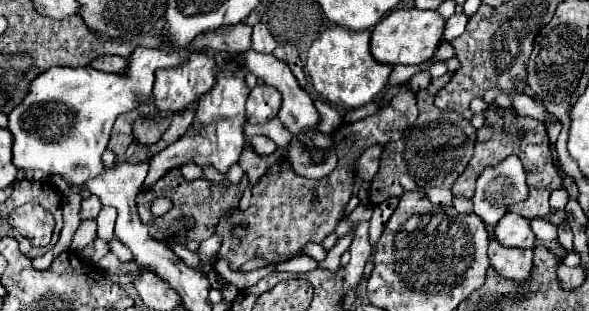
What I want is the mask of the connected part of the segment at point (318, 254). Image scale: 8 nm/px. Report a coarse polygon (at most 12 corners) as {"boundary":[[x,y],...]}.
{"boundary":[[310,244],[304,254],[322,262],[328,250],[322,244]]}

